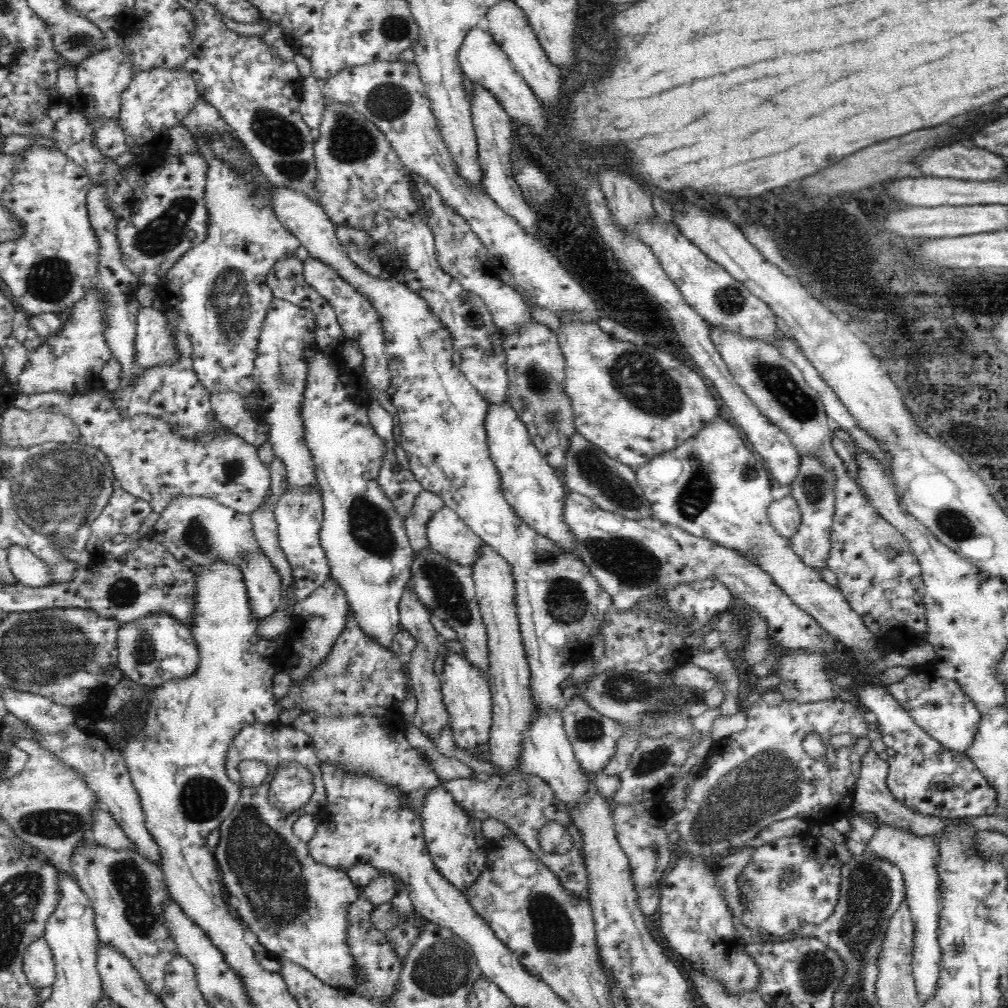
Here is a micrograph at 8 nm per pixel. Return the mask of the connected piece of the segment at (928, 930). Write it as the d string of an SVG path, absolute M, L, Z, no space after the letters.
M880 823L876 834L868 842L867 855L880 855L882 859L892 861L905 878L905 897L910 905L910 913L914 919L914 948L911 963L918 995L923 1002L931 999L937 989L937 980L942 962L942 951L938 944L938 911L941 901L939 893L938 836L916 836L910 831L902 831L896 827L888 827Z

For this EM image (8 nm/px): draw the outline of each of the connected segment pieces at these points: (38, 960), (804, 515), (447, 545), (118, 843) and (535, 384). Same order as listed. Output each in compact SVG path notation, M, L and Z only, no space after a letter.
M42 937L32 942L23 957L23 971L30 985L36 990L51 986L55 981L56 963L46 939Z
M799 453L798 474L791 482L788 492L798 502L801 513L801 523L798 530L789 538L792 550L812 569L821 572L827 568L826 559L830 554L830 531L833 526L833 516L836 505L836 475L832 469L828 469L820 457Z
M444 505L426 524L429 546L459 565L471 566L477 557L483 538L474 534L470 527Z
M99 803L94 804L92 833L89 835L98 844L112 850L132 850L135 844L125 835L110 812Z
M530 321L514 334L502 336L502 349L506 353L509 383L506 396L511 407L526 425L532 444L546 462L556 471L565 472L566 450L574 436L573 406L565 391L565 359L556 333L542 321Z

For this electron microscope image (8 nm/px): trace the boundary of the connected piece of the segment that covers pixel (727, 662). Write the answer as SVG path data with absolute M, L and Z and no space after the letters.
M699 645L697 648L690 649L689 662L694 666L714 672L722 681L722 687L725 690L725 700L719 706L722 715L734 716L737 714L740 707L740 677L738 677L732 655L722 647L708 650L704 645Z

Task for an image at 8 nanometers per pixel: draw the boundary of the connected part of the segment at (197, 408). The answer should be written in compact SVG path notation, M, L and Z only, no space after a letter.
M167 310L164 315L170 323L172 336L175 336L176 352L180 353L178 360L174 364L146 368L146 372L142 376L138 376L132 384L126 384L121 392L113 396L116 409L120 415L126 417L144 413L158 417L166 421L170 425L170 429L178 431L184 439L186 437L199 439L201 436L209 435L214 431L223 431L226 427L215 420L215 414L211 409L211 394L200 383L192 366L194 360L192 357L193 345L188 335L186 323L183 322L180 315L171 310Z

